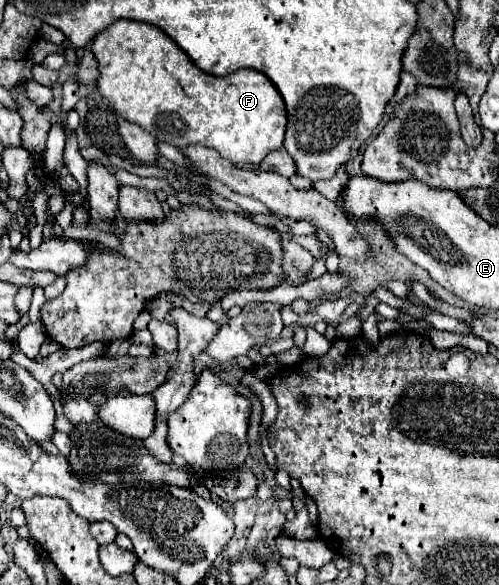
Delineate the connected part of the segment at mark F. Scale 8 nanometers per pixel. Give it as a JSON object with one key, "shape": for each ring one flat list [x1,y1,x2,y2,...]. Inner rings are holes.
{"shape":[[127,19,95,35,91,51,99,69,97,91,109,101,113,113,153,131,159,141,177,147,213,147,235,165,259,165,269,151,283,147,285,103,275,85,259,71,239,69,227,77,213,77,197,69,159,27],[183,81,189,81,189,95],[175,117,181,119,181,129,175,127]]}

